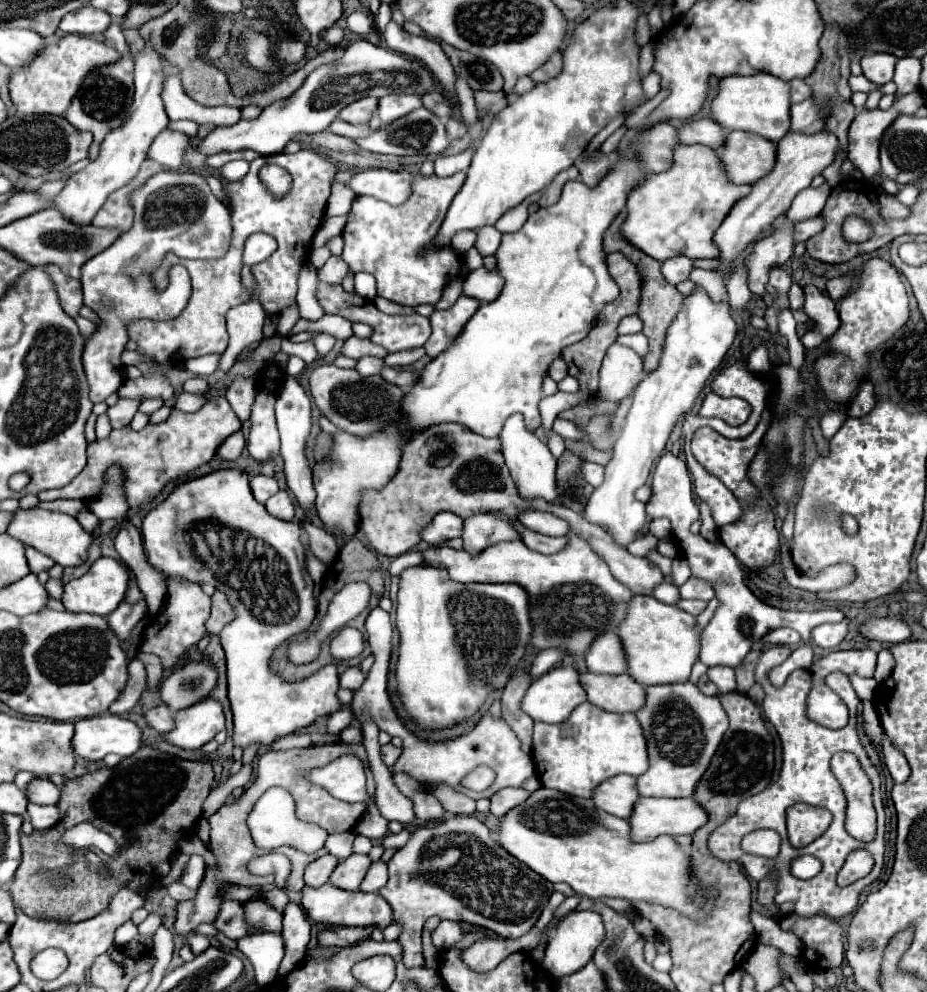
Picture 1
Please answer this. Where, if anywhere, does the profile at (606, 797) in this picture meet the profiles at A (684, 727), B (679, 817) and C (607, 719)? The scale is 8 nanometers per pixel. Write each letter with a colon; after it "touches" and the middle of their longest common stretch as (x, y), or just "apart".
A: touches (636, 787)
B: touches (633, 807)
C: touches (609, 778)

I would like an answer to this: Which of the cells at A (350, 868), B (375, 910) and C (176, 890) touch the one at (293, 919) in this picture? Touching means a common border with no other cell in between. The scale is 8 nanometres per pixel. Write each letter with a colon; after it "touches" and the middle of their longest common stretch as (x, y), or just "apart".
A: apart
B: touches (305, 912)
C: apart

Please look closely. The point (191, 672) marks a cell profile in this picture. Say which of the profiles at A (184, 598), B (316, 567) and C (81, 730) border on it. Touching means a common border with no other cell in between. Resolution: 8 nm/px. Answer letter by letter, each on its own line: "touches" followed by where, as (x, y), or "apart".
A: touches (178, 665)
B: apart
C: apart

